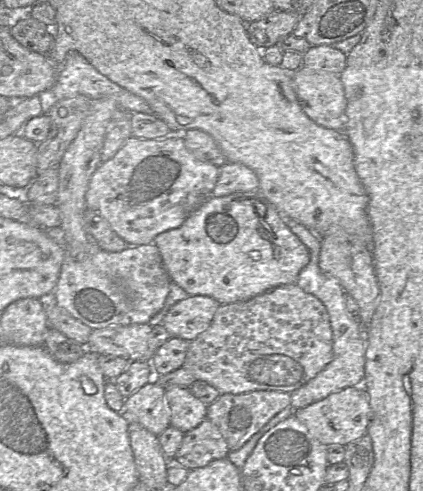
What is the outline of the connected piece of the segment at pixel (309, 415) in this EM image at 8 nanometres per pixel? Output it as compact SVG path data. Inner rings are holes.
M355 386L334 392L304 408L295 410L294 414L322 444L326 446L333 444L346 446L367 434L372 410L364 388L362 386Z

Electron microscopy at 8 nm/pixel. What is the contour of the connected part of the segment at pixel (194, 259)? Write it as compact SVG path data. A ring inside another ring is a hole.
M258 192L212 196L190 214L180 227L157 235L152 243L160 251L173 283L190 296L210 296L220 304L248 300L278 286L294 284L310 260L309 250L287 226L286 219Z

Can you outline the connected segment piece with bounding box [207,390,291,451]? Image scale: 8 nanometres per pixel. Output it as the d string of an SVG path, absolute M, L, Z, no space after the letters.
M257 390L241 394L224 393L208 405L207 419L218 427L229 450L235 451L241 448L274 415L287 407L291 407L291 394L288 392Z

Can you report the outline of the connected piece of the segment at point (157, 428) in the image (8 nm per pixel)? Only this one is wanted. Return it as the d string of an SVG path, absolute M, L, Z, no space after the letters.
M152 379L125 399L122 413L158 436L170 425L165 393L165 388Z

